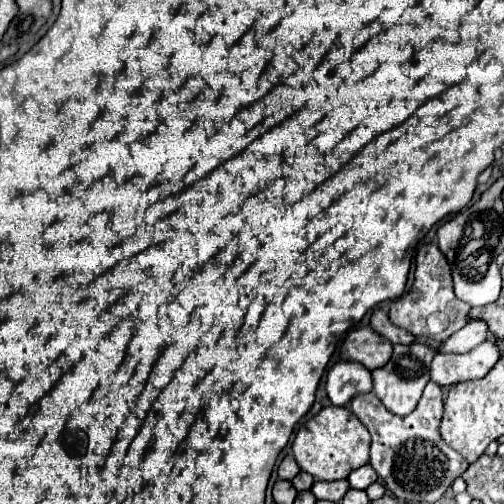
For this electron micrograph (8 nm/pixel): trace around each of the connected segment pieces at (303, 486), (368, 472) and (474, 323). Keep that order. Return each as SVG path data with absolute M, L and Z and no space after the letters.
M298 472L298 476L292 480L292 484L294 484L296 490L310 490L312 484L314 484L314 478L306 472Z
M366 464L366 466L362 466L362 468L358 468L358 470L354 470L350 476L348 476L348 482L350 482L350 486L352 488L356 488L356 490L366 490L372 482L376 482L376 472L374 472L374 468L370 466L370 464Z
M470 320L462 330L458 330L454 336L450 336L444 342L442 352L454 352L454 354L470 352L472 348L482 344L486 336L488 336L488 326L484 324L484 320Z

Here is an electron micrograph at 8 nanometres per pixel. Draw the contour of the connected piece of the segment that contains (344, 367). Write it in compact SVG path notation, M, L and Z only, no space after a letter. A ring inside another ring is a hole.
M340 360L328 370L326 392L334 406L344 406L354 396L372 392L370 370L366 370L360 362Z

